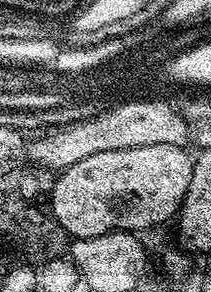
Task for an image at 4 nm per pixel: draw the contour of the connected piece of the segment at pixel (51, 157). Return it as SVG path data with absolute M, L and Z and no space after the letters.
M142 98L130 107L119 107L112 114L99 112L91 119L66 128L49 130L29 148L30 161L50 170L64 170L75 162L83 162L83 158L91 158L91 154L103 154L107 150L127 150L139 146L159 146L160 144L190 143L189 124L184 115L177 112L165 100L158 98Z

